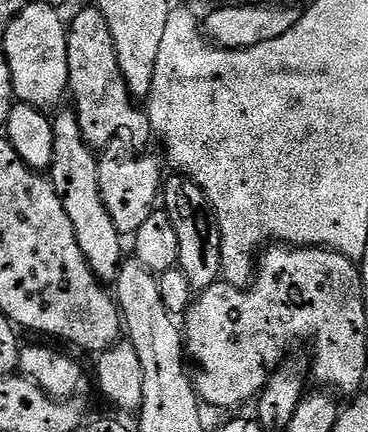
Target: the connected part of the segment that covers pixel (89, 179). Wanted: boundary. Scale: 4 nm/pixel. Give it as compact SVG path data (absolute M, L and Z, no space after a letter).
M69 107L64 109L56 114L58 117L52 118L55 155L49 164L47 176L53 182L55 191L63 203L63 211L67 211L71 219L71 227L75 227L79 251L83 251L87 263L93 269L93 274L102 283L113 283L116 282L117 272L121 269L123 260L121 254L123 235L115 227L113 217L107 211L105 200L99 191L98 154L83 139L83 131L79 131L76 112Z

